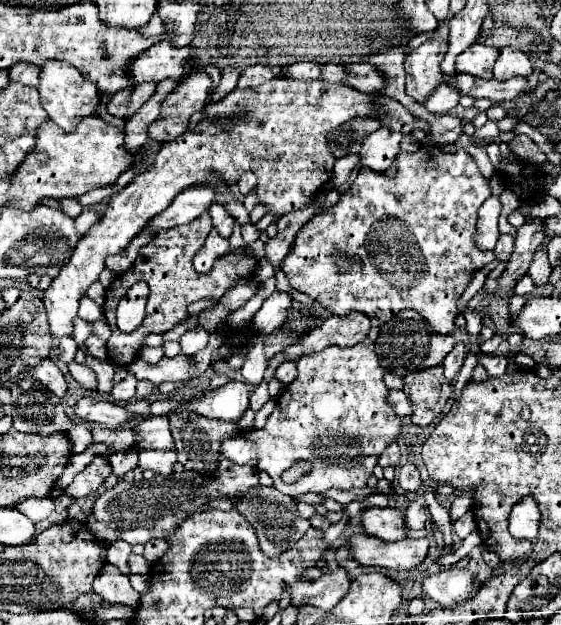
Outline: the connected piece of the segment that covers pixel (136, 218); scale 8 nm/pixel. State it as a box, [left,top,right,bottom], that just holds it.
[44,79,378,337]

